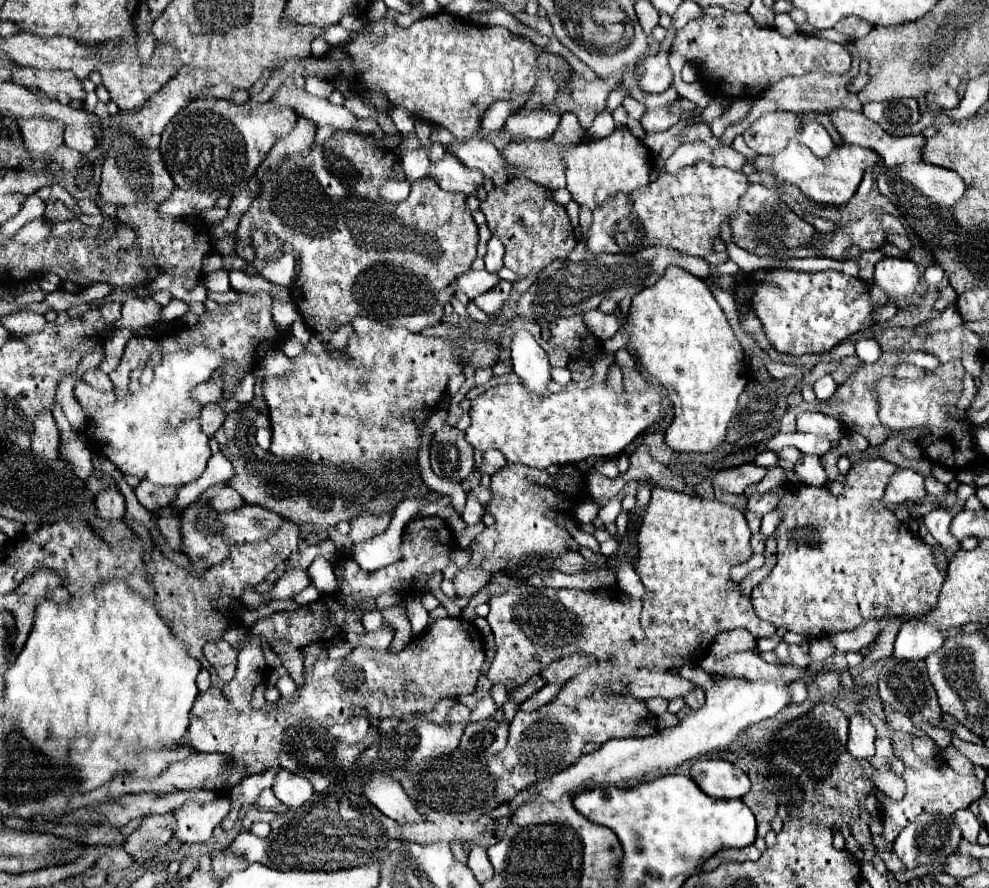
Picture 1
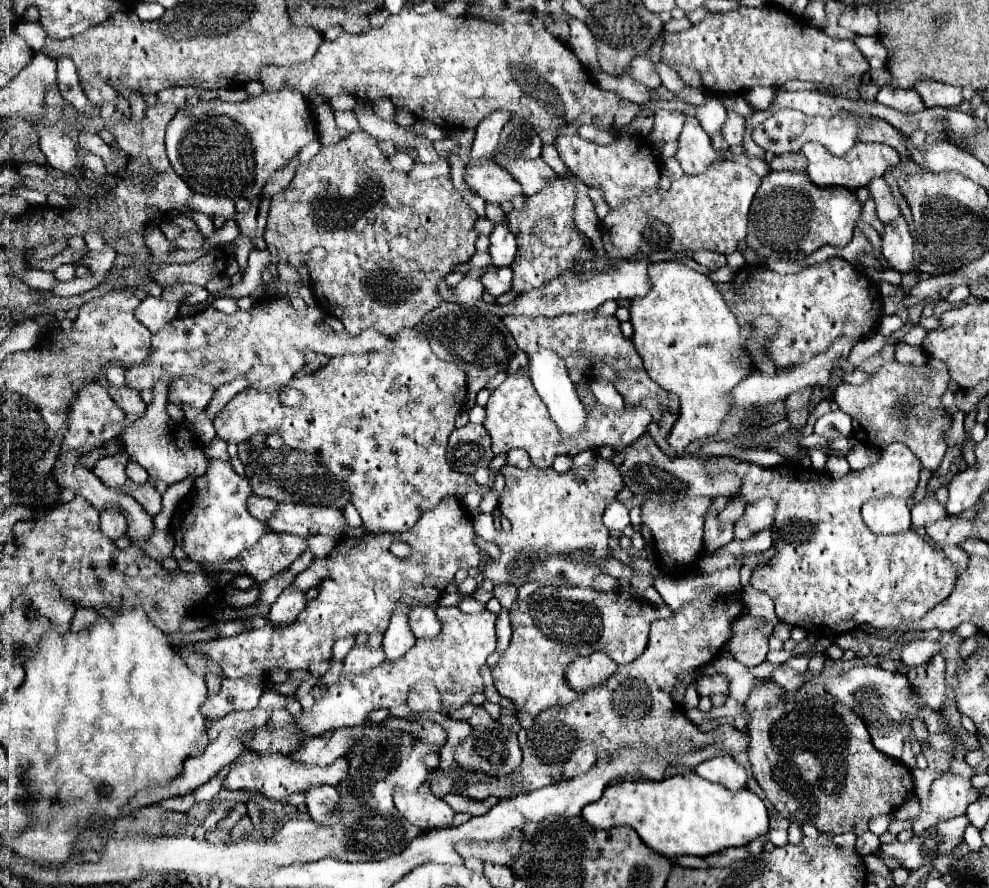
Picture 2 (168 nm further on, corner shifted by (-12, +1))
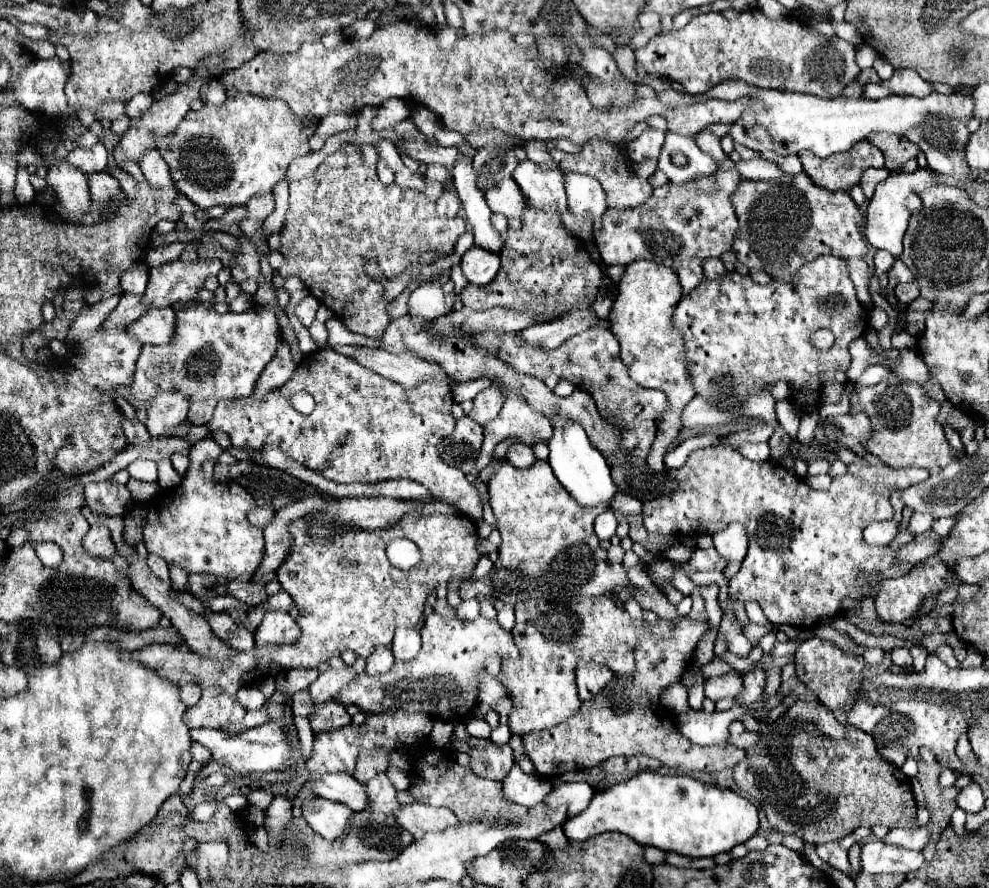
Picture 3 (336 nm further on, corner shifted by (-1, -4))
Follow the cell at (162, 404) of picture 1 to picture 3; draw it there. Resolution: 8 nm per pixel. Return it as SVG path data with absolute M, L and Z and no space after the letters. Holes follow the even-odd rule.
M135 460L127 466L131 478L135 480L145 480L145 482L155 482L157 472L155 472L155 462L153 460Z

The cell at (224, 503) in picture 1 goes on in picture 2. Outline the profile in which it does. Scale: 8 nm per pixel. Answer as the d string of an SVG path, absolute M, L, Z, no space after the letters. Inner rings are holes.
M252 495L248 499L248 511L250 511L250 515L256 517L256 519L260 519L260 521L266 521L272 515L272 511L276 509L276 505L278 503L274 499L258 497L258 495Z

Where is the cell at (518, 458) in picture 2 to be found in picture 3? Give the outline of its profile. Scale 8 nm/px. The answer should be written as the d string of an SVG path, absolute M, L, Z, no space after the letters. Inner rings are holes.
M513 444L507 452L507 460L517 466L517 468L529 468L533 462L535 462L535 454L533 454L533 448L531 446L525 446L525 444Z

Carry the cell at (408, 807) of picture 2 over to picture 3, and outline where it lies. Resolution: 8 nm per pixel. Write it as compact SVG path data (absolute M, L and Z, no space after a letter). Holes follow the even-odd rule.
M417 802L399 806L399 812L395 816L397 816L397 822L407 832L411 832L415 840L423 838L427 832L441 832L461 824L449 808L435 808L435 806L417 804Z

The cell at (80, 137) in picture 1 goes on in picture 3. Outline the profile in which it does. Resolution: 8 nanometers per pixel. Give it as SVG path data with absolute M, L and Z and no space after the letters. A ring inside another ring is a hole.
M101 142L91 148L73 148L67 156L67 162L85 174L101 172L107 168L107 150Z

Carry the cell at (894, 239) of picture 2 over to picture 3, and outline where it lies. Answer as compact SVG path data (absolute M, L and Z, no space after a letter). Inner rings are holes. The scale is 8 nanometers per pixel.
M917 168L915 172L897 172L897 174L891 174L885 182L879 182L875 188L875 194L869 202L869 208L867 208L867 228L865 228L867 242L873 248L889 250L895 258L899 258L899 254L903 250L901 240L907 230L907 222L923 206L921 198L919 198L919 190L929 188L937 182L939 182L937 172L931 172L929 168Z

